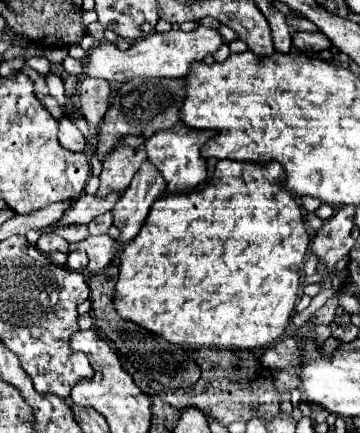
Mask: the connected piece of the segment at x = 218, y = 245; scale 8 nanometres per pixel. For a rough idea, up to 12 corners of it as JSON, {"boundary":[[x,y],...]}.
{"boundary":[[280,163],[158,199],[114,307],[192,349],[268,349],[310,235]]}

